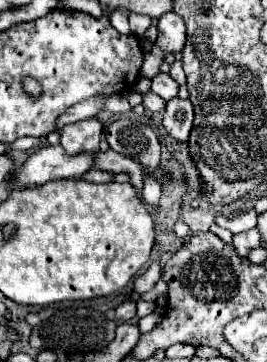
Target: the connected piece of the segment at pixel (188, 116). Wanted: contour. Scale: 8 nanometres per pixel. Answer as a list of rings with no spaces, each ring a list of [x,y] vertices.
[[[174,97],[168,101],[166,105],[166,113],[164,113],[164,129],[168,131],[170,137],[174,137],[176,141],[188,141],[190,129],[192,129],[192,103],[188,99],[180,99]]]

